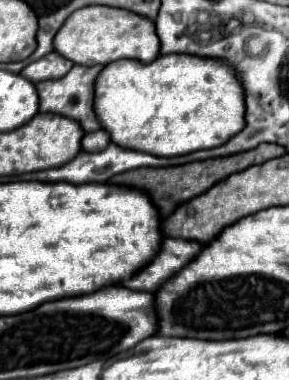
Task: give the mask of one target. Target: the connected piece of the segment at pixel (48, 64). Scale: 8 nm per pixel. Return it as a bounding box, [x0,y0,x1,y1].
[21,52,73,82]

